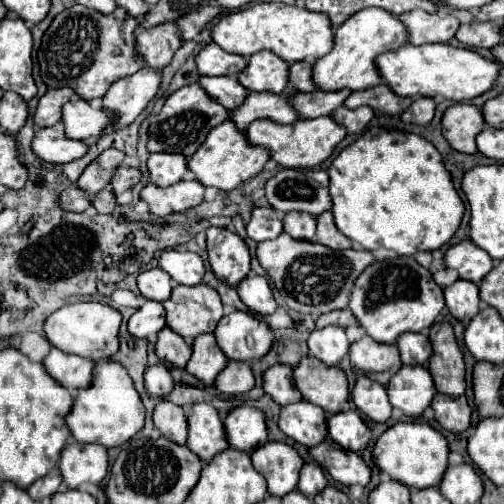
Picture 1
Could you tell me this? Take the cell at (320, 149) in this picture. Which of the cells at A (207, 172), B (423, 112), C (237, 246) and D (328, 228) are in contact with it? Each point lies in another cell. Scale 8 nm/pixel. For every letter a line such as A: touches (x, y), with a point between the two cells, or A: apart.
A: touches (257, 145)
B: apart
C: apart
D: apart

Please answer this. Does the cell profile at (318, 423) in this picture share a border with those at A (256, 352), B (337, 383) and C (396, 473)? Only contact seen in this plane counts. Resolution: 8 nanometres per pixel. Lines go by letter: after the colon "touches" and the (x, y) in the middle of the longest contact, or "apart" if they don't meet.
A: apart
B: touches (315, 405)
C: apart

